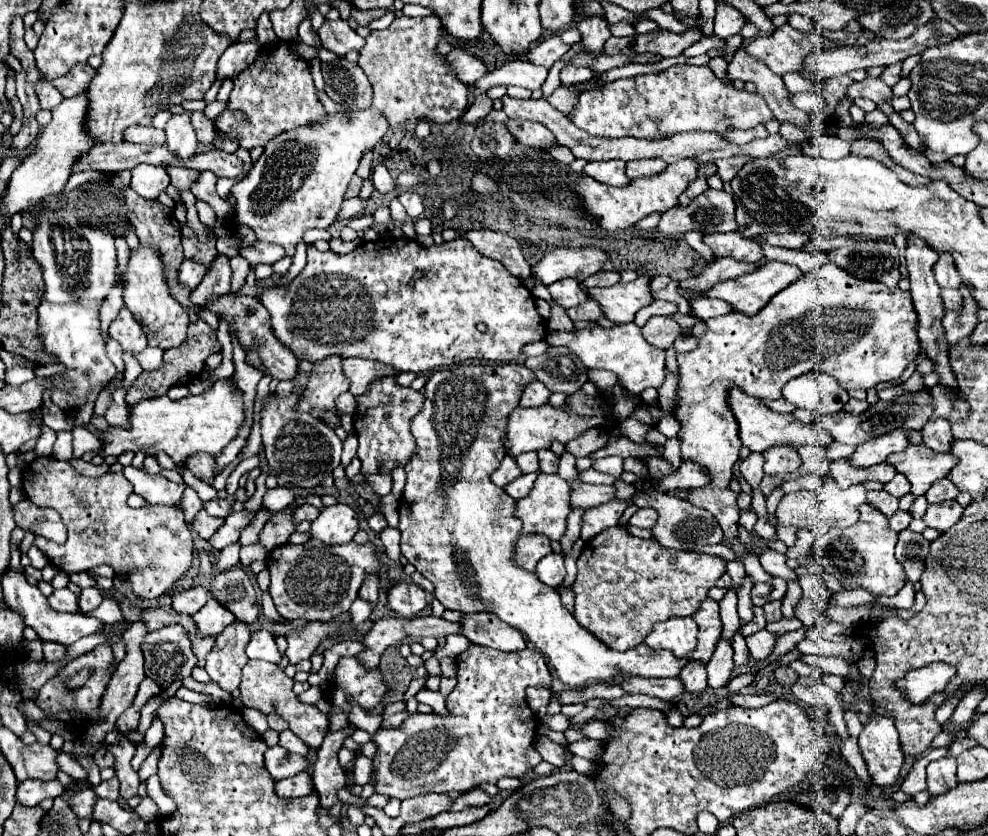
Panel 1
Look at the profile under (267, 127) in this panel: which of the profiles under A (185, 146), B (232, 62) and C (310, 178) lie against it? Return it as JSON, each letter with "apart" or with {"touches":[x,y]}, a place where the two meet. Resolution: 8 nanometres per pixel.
{"A":"apart","B":{"touches":[251,64]},"C":{"touches":[293,128]}}

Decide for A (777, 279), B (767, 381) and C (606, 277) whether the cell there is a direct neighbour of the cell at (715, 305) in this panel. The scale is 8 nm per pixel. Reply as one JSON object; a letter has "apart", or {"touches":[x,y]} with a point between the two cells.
{"A":{"touches":[724,300]},"B":{"touches":[718,315]},"C":"apart"}

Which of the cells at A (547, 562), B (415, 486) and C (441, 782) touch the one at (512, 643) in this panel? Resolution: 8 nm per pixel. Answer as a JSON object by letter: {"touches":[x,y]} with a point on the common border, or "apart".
{"A":"apart","B":{"touches":[503,621]},"C":{"touches":[498,649]}}

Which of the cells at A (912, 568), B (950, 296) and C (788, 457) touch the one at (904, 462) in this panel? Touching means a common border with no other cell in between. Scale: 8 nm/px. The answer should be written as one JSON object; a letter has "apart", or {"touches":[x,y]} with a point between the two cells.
{"A":"apart","B":"apart","C":"apart"}

